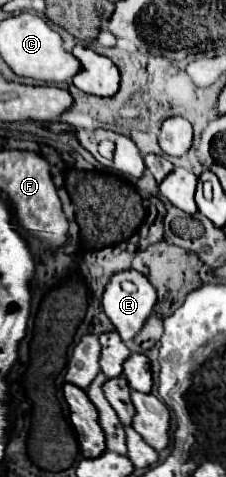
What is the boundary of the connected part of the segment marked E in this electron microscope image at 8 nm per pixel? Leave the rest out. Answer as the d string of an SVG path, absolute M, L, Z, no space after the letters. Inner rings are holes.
M128 269L128 271L120 271L116 275L112 275L110 283L106 285L106 291L102 295L102 307L104 313L108 315L108 319L114 323L118 335L122 337L124 343L132 341L140 329L144 327L146 319L150 317L152 309L156 305L156 289L150 285L150 281L138 273L136 269Z

